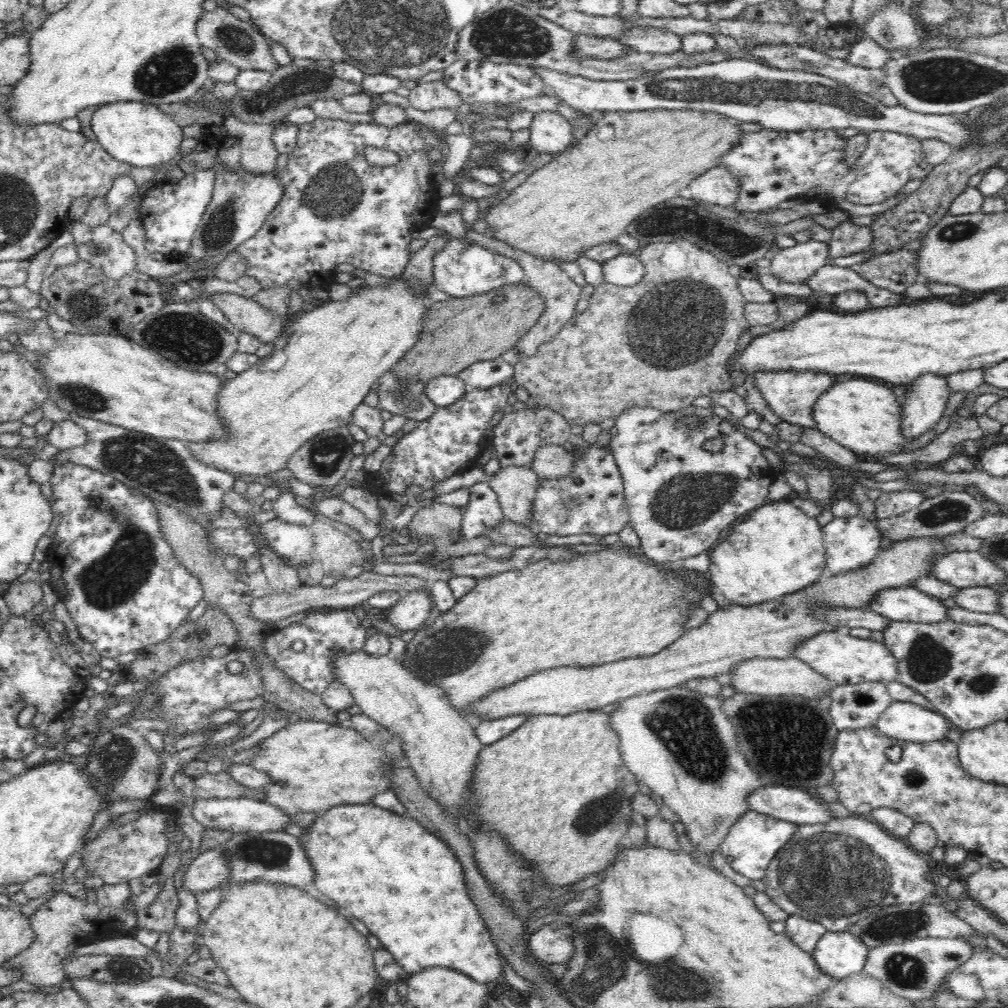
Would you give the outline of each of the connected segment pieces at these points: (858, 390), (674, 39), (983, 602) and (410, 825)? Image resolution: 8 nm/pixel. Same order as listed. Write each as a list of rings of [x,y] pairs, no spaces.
[[[858,378],[833,382],[832,388],[816,400],[812,417],[816,421],[816,429],[838,444],[869,459],[876,459],[878,456],[904,453],[908,441],[900,431],[902,408],[889,386]]]
[[[628,28],[618,40],[635,52],[672,53],[682,48],[681,36],[670,30],[650,28]]]
[[[966,587],[958,589],[954,596],[958,606],[974,612],[998,613],[1000,610],[1000,592],[991,587]]]
[[[372,803],[330,808],[298,839],[316,871],[314,883],[317,889],[330,896],[329,900],[334,898],[338,906],[350,906],[350,914],[362,920],[369,932],[378,936],[383,948],[403,966],[405,975],[422,972],[432,966],[443,966],[463,972],[490,990],[503,986],[501,953],[468,895],[464,867],[444,839],[406,814],[398,815]]]

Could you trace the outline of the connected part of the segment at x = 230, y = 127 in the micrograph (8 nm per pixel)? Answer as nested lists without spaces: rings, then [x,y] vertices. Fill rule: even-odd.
[[[226,116],[223,126],[228,136],[239,138],[242,169],[254,175],[274,173],[279,152],[272,138],[278,124],[243,123],[233,116]]]

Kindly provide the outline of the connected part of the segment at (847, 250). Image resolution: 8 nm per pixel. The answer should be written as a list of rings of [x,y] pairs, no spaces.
[[[851,220],[842,222],[832,231],[829,248],[830,256],[835,259],[864,253],[871,248],[871,242],[874,241],[874,235],[872,235],[870,227],[856,226]]]

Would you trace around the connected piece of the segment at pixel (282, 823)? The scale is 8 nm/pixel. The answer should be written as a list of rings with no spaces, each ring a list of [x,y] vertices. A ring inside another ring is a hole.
[[[201,798],[195,800],[193,808],[194,819],[202,823],[204,827],[228,830],[231,833],[238,832],[282,832],[286,826],[292,825],[293,816],[280,811],[280,808],[264,801],[242,798]]]

